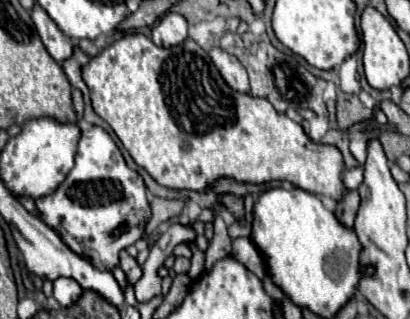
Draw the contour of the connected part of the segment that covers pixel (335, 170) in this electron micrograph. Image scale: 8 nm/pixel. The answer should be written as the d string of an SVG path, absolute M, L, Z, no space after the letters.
M128 33L92 57L82 67L82 79L90 89L94 111L114 129L134 163L164 187L204 191L206 185L228 175L244 183L288 181L304 191L328 195L334 201L342 201L346 193L342 183L342 153L334 145L314 143L298 121L278 113L266 99L230 89L208 53L192 39L164 49L142 33Z

